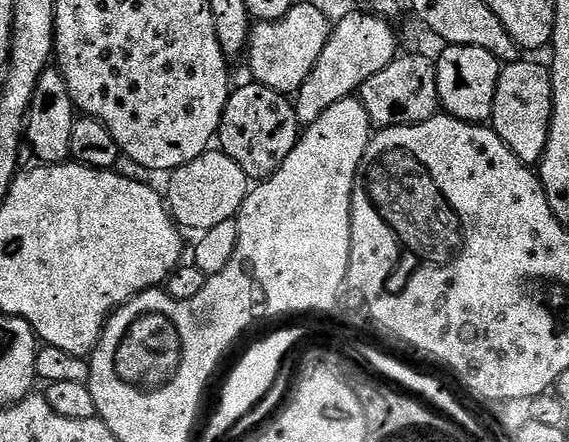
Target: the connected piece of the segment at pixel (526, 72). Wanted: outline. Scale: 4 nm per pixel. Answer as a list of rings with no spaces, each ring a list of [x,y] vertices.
[[[506,63],[501,68],[499,85],[495,89],[495,105],[491,126],[501,140],[526,165],[540,164],[547,149],[549,126],[553,116],[553,76],[541,63]]]

